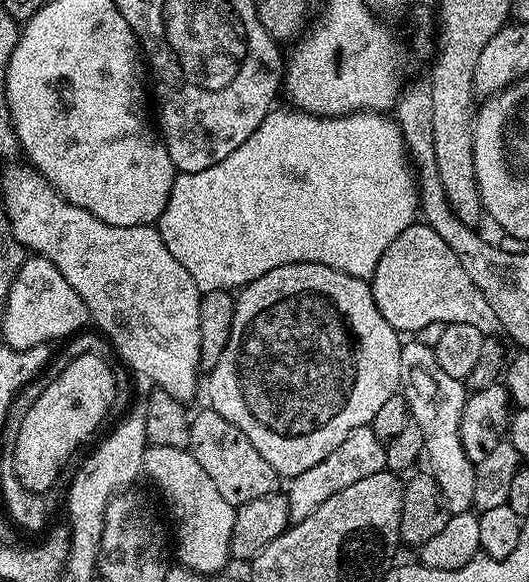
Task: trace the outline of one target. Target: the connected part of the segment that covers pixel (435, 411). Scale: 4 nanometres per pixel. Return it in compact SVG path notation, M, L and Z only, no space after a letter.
M411 339L400 351L400 392L408 403L410 417L420 427L420 435L424 435L424 461L430 464L428 472L436 479L444 503L451 513L471 512L476 495L475 462L468 459L464 443L460 443L460 415L468 396L466 385L440 368L433 348Z

